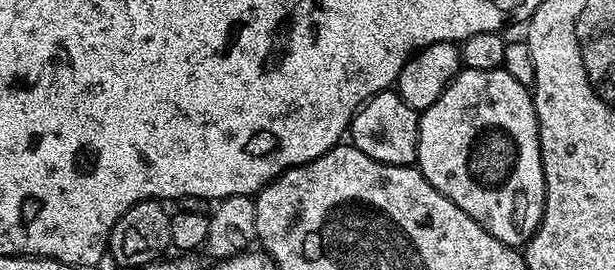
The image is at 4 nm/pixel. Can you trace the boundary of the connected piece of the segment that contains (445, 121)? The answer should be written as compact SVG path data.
M462 67L450 85L452 88L469 88L469 92L461 92L461 104L453 104L453 96L441 96L420 113L416 167L421 169L421 173L427 178L427 182L431 182L431 186L435 186L435 190L451 198L451 202L455 202L455 206L462 208L468 216L472 219L474 216L481 216L479 226L483 226L487 234L499 238L499 242L504 244L520 245L533 237L529 232L529 220L525 220L525 212L529 212L529 208L509 208L509 204L501 204L501 188L473 188L473 184L465 184L461 176L465 176L465 172L473 168L473 152L477 152L477 136L481 136L481 132L489 132L489 128L509 128L509 132L513 132L513 128L533 128L537 111L533 108L530 89L515 82L515 78L511 78L511 74L507 74L504 67L495 70L471 70Z

